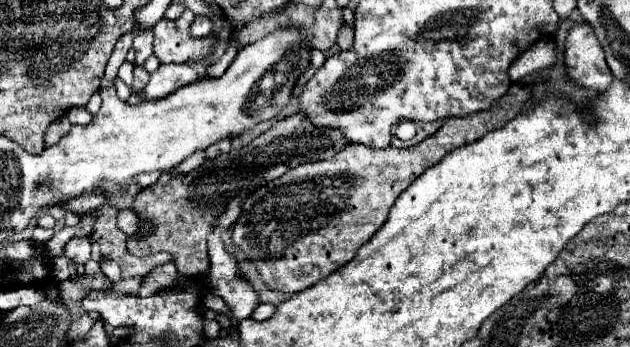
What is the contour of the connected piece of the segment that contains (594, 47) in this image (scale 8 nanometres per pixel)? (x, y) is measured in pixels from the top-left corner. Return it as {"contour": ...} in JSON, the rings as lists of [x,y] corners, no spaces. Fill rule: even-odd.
{"contour":[[[586,21],[570,27],[564,41],[564,65],[566,75],[572,81],[598,93],[606,91],[614,79],[606,65],[602,45],[594,35],[592,25]]]}

